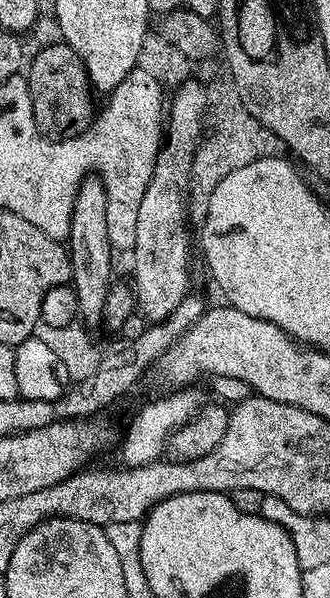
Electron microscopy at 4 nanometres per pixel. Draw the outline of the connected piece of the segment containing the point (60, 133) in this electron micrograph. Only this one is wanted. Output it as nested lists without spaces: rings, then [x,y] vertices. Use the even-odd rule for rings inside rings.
[[[63,42],[48,44],[27,65],[26,79],[30,90],[30,102],[34,110],[34,122],[42,135],[50,140],[69,140],[72,136],[82,136],[92,124],[94,108],[88,105],[90,85],[86,66],[70,45]]]

